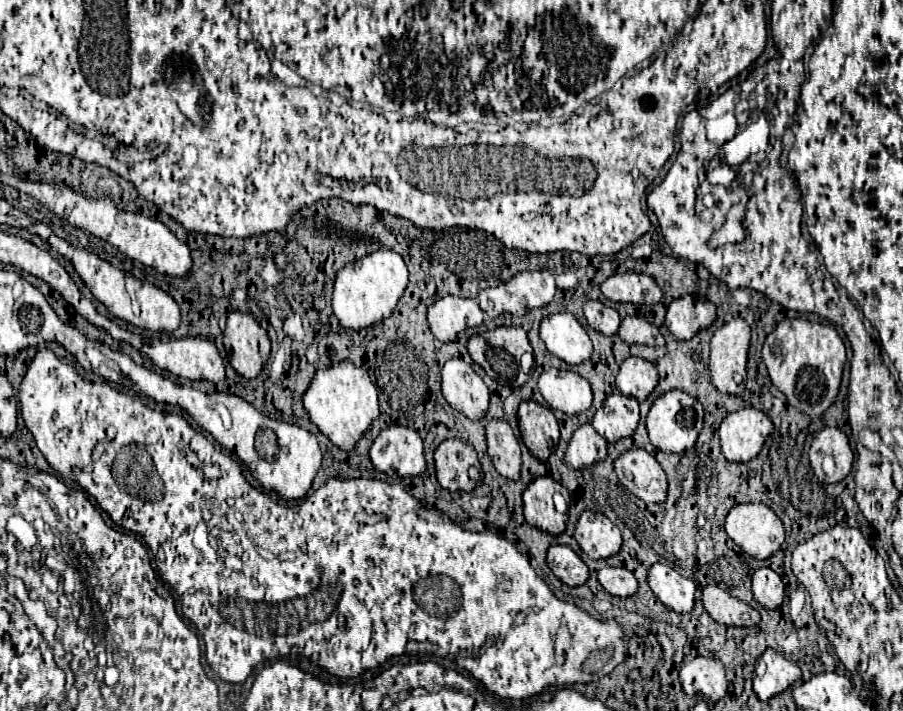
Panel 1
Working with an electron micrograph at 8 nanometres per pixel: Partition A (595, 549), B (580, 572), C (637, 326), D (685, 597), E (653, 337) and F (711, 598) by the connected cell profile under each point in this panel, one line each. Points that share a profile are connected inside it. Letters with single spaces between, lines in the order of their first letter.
A
B
C E
D
F

